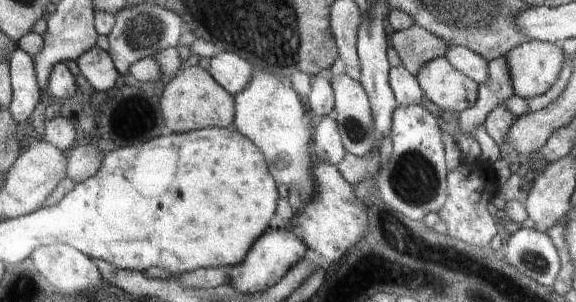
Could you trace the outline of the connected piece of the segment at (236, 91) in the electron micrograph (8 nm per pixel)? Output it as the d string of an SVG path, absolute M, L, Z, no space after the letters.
M222 52L212 58L210 72L236 97L249 88L254 66L238 54Z

